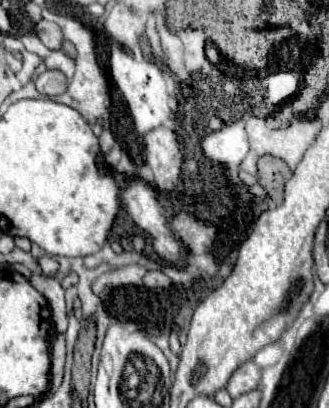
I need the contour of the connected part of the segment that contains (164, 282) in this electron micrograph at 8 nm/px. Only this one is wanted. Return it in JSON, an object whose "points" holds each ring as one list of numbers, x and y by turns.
{"points":[[150,270,144,276,144,286,148,286,148,288,170,288,172,280,160,270]]}

